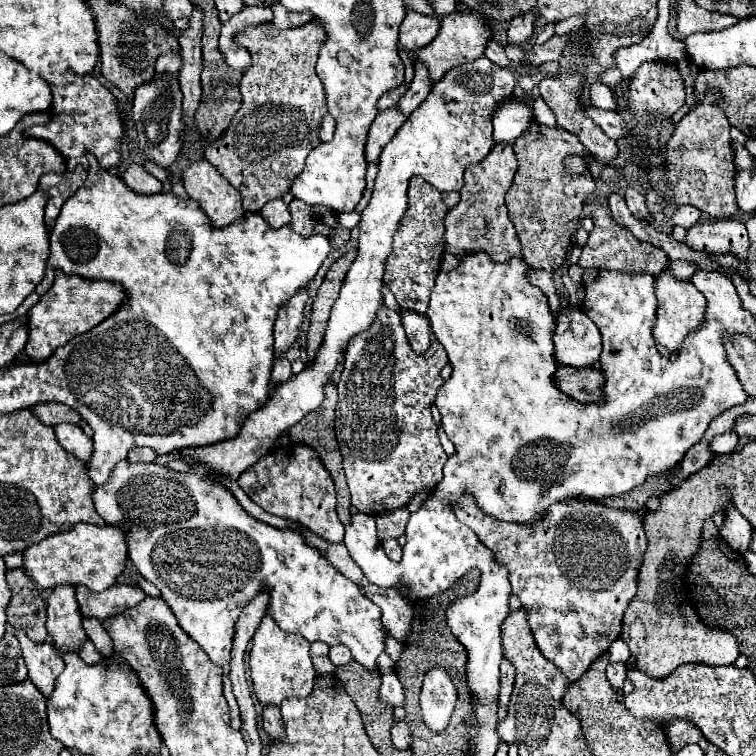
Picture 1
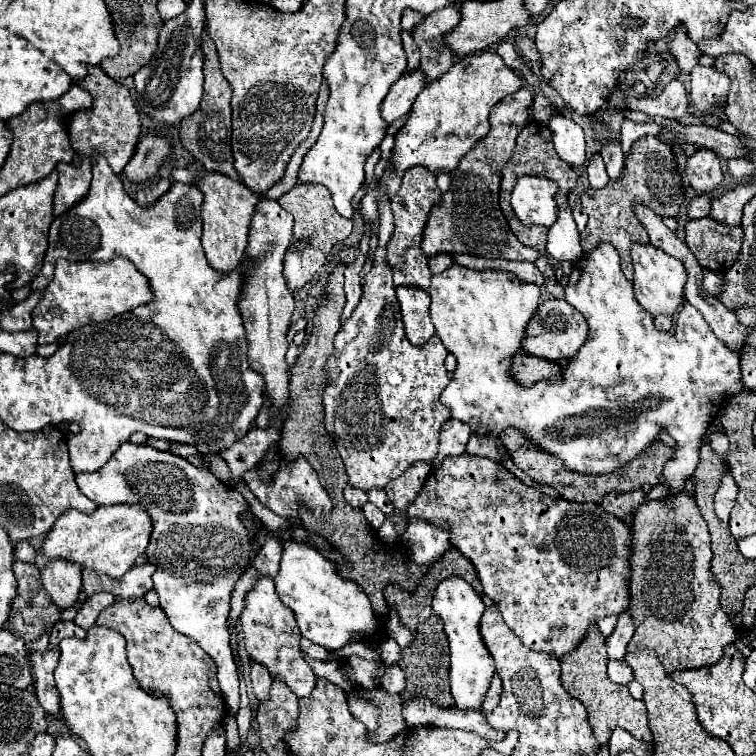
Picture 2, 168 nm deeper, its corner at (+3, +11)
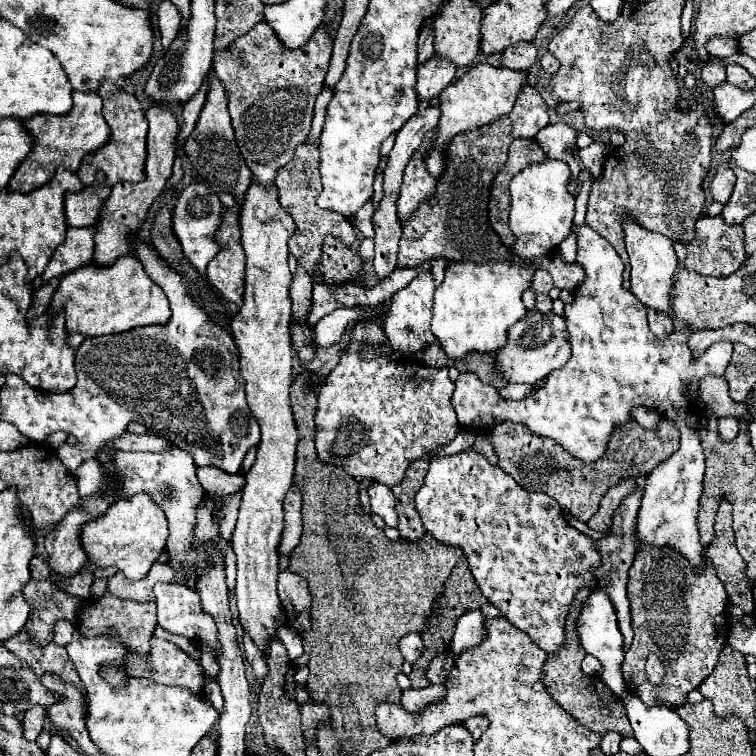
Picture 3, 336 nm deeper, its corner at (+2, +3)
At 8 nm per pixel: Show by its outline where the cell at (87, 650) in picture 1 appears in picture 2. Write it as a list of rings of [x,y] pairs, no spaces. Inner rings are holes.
[[[58,621],[50,631],[50,647],[58,647],[58,643],[66,637],[84,637],[84,629],[74,621]]]

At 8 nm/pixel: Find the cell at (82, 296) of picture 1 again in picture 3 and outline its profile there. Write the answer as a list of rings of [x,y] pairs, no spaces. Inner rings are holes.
[[[131,255],[119,257],[107,267],[89,263],[63,275],[49,309],[55,315],[65,315],[65,329],[69,335],[81,333],[85,337],[123,333],[141,325],[163,325],[171,317],[165,293],[145,275],[141,263]]]

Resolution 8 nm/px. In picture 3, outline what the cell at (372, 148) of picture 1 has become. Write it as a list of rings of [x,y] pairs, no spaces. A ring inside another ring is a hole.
[[[431,57],[427,63],[419,65],[417,69],[417,97],[419,103],[423,103],[425,99],[431,101],[433,97],[437,97],[453,79],[455,79],[455,65],[437,57]]]

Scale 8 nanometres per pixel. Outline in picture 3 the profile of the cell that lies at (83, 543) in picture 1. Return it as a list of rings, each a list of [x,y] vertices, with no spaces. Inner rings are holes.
[[[139,493],[139,495],[135,495],[133,499],[127,499],[127,501],[123,501],[123,499],[115,501],[105,511],[103,517],[97,517],[97,519],[93,519],[93,521],[89,521],[81,527],[81,545],[83,545],[83,551],[89,559],[89,563],[95,565],[95,567],[115,567],[117,571],[123,571],[125,577],[131,579],[131,581],[143,579],[147,575],[151,565],[163,553],[167,537],[169,537],[169,529],[167,529],[165,513],[151,501],[151,495],[147,495],[147,493]]]

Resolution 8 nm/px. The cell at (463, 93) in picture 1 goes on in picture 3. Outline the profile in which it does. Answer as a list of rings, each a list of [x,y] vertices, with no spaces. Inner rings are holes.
[[[477,63],[473,65],[463,77],[455,79],[447,89],[443,89],[443,93],[439,95],[439,125],[437,125],[437,137],[433,139],[433,145],[427,149],[421,149],[423,155],[431,153],[431,151],[439,151],[445,153],[451,145],[451,141],[465,131],[471,129],[479,129],[483,125],[489,125],[495,119],[501,119],[503,115],[507,115],[513,105],[515,99],[519,95],[519,89],[525,85],[527,81],[527,73],[525,71],[511,71],[505,67],[493,67],[489,63]]]

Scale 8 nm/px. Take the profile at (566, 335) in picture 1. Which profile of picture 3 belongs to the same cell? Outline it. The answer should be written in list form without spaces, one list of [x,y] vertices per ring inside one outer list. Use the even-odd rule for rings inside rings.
[[[529,313],[509,329],[509,341],[495,353],[499,371],[509,383],[535,383],[553,369],[563,367],[571,357],[571,341],[567,337],[567,321],[555,313]]]

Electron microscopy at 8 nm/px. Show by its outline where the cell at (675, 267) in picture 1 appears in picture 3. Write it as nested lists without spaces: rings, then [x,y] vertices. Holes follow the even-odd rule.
[[[701,217],[695,223],[695,239],[687,245],[687,259],[685,267],[697,271],[701,275],[713,277],[727,277],[735,273],[745,261],[745,241],[743,241],[743,227],[741,225],[727,225],[721,217]]]

